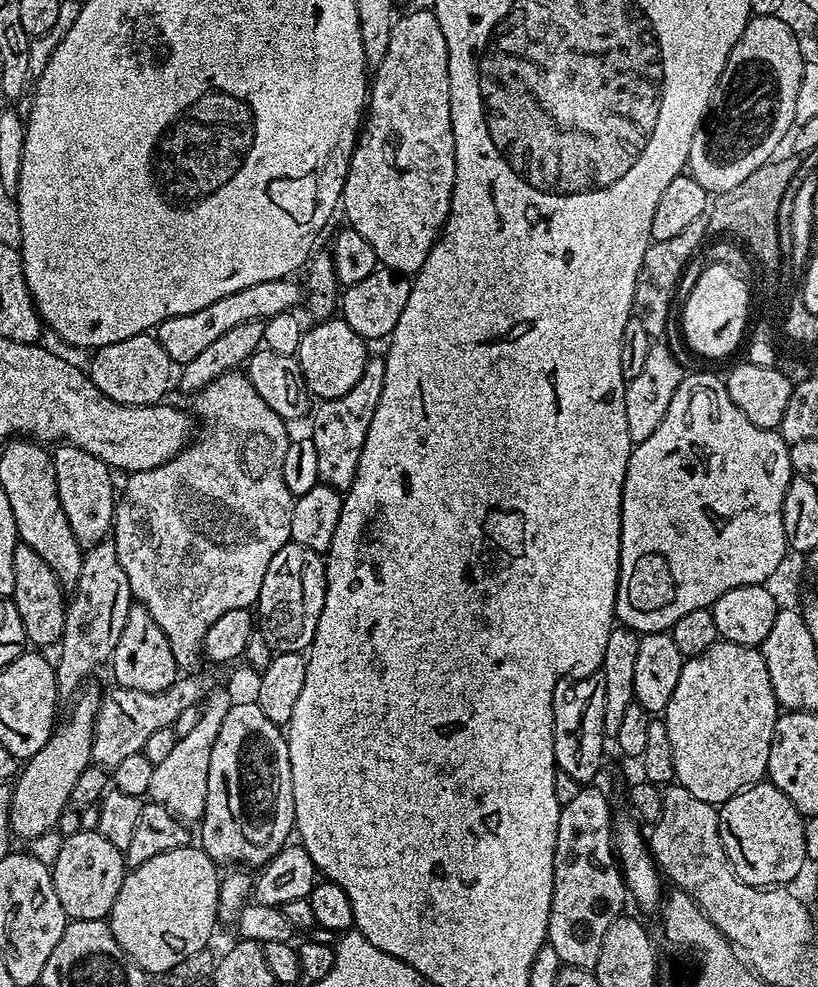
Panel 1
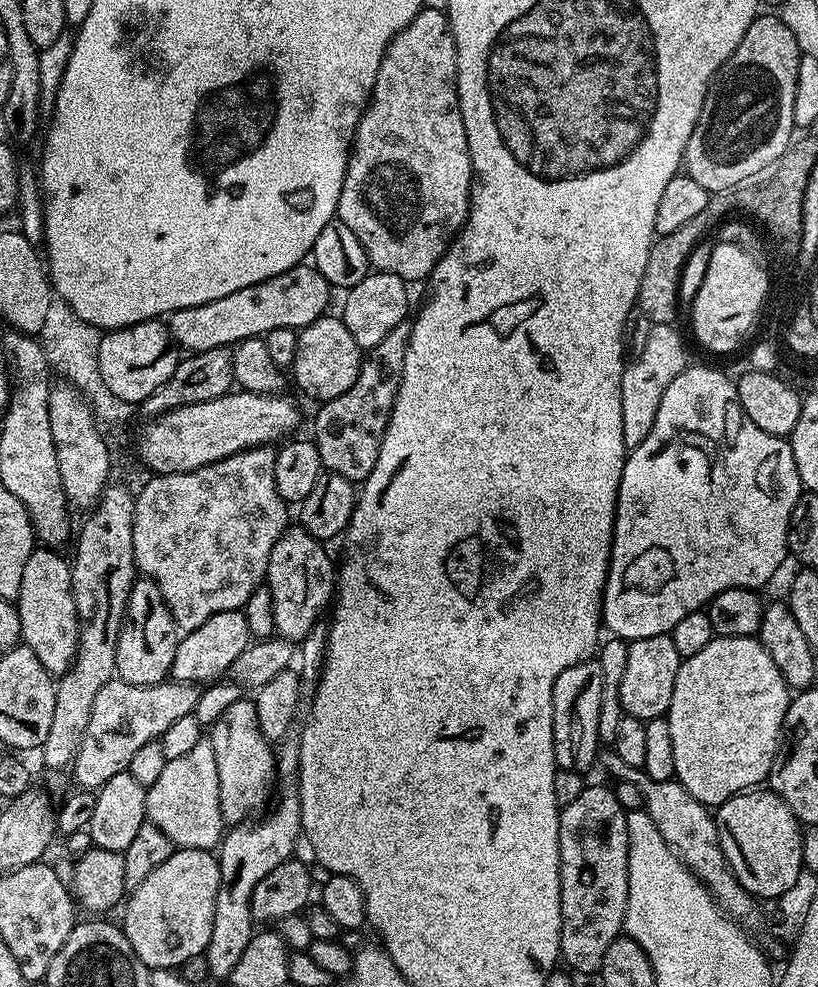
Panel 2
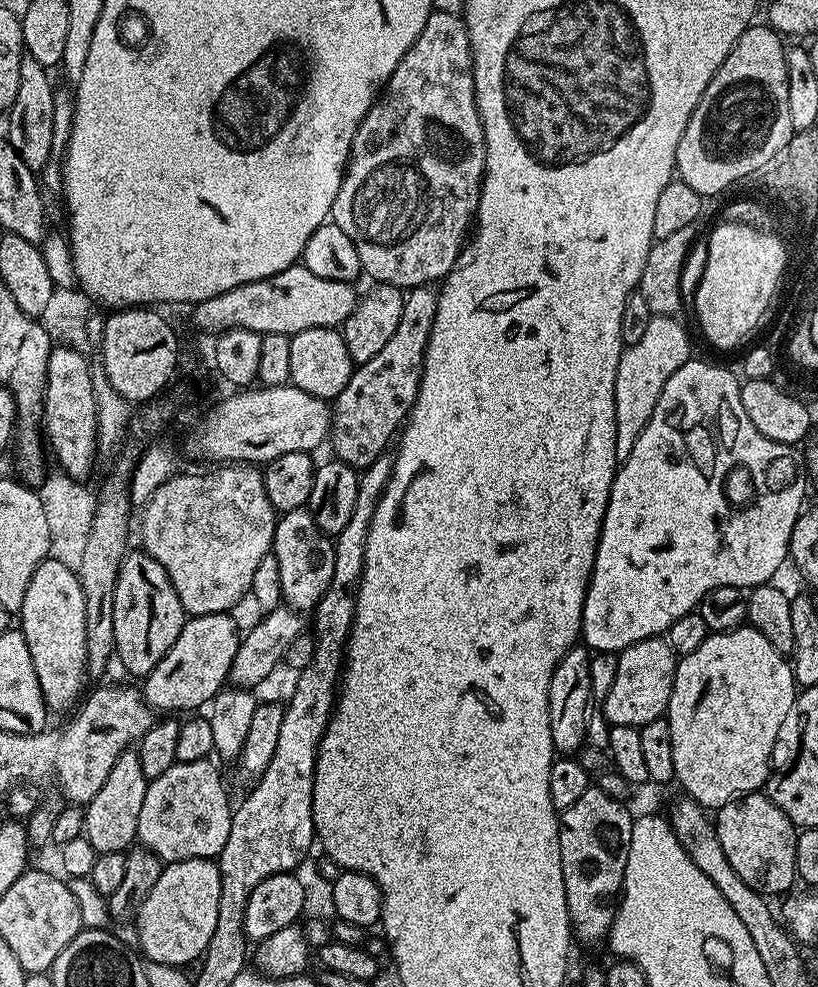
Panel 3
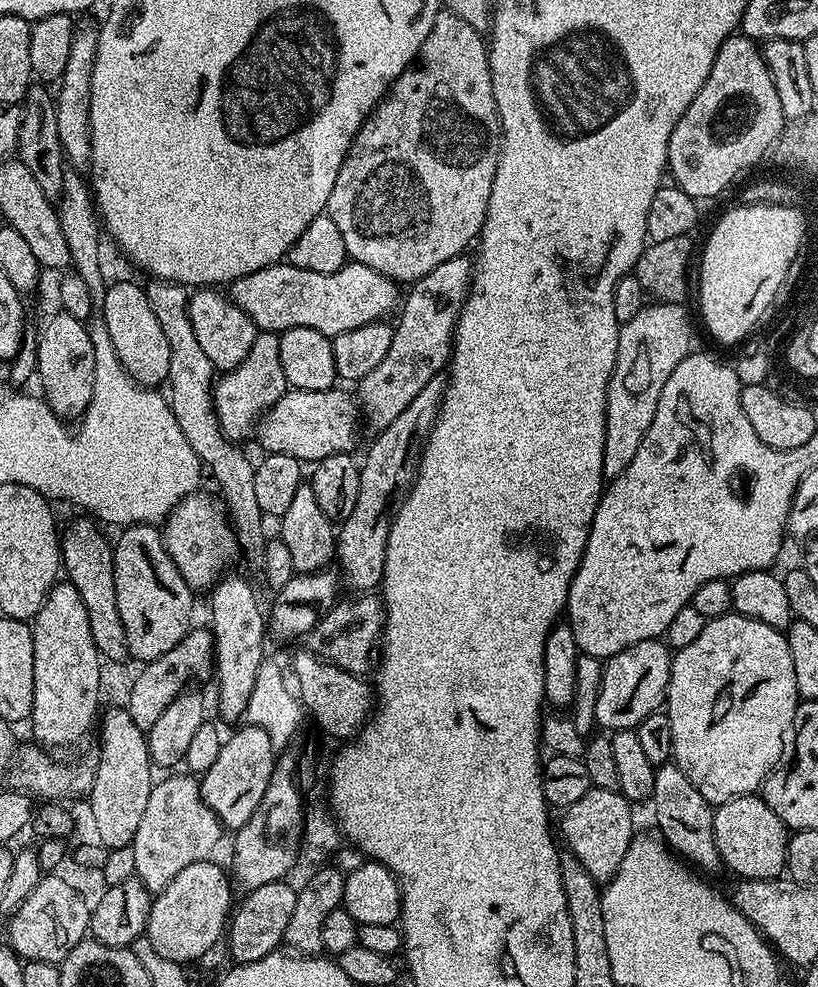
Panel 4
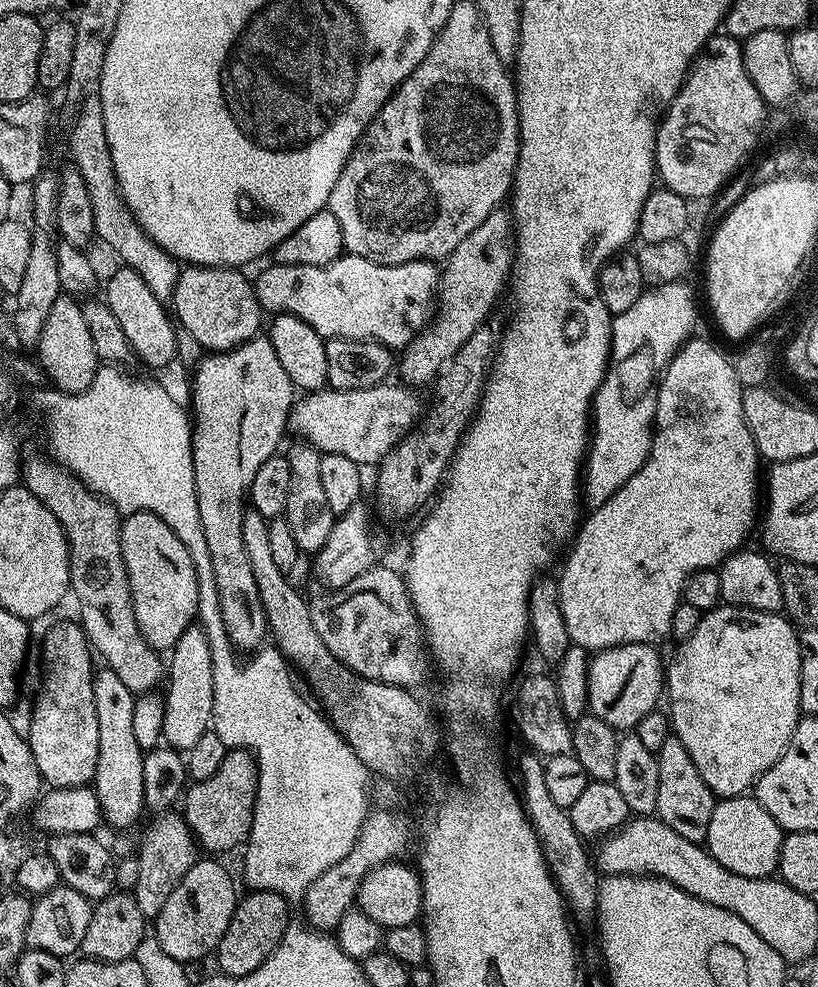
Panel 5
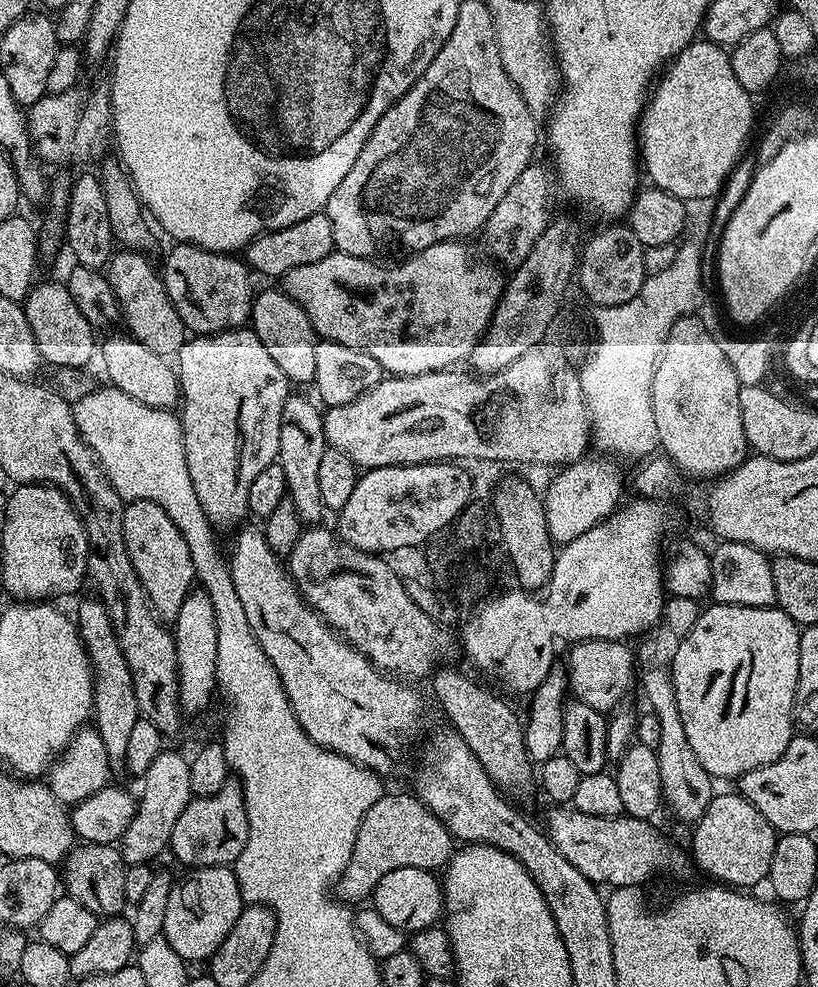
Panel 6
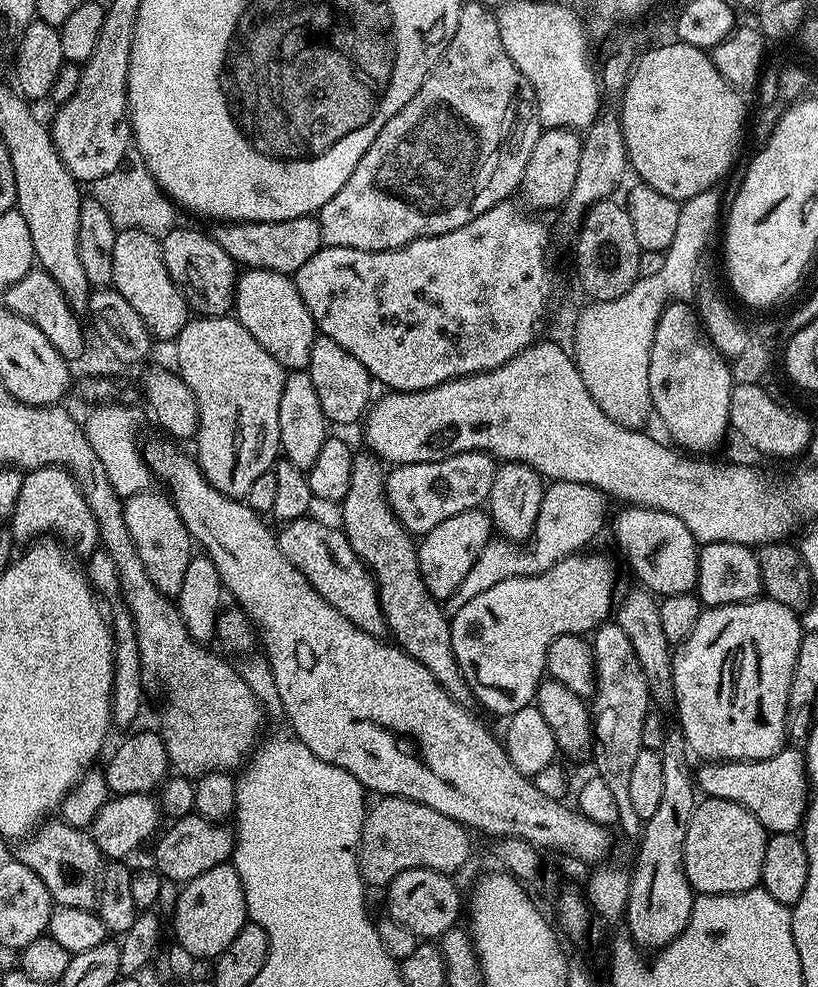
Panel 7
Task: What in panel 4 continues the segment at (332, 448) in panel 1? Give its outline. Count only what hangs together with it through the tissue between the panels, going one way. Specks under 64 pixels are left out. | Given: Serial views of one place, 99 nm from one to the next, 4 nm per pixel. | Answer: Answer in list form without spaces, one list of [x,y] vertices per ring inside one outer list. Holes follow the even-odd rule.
[[[461,254],[442,262],[442,266],[434,266],[430,274],[426,274],[409,287],[412,289],[409,290],[408,297],[405,300],[403,297],[398,308],[400,321],[395,321],[390,338],[390,351],[387,352],[386,358],[382,358],[382,363],[377,368],[370,370],[366,378],[359,380],[357,388],[360,389],[355,389],[354,395],[362,413],[363,423],[369,424],[373,433],[386,430],[386,426],[390,426],[390,422],[394,422],[394,418],[398,418],[398,414],[402,414],[402,410],[406,410],[406,406],[410,406],[410,402],[418,398],[418,390],[422,390],[422,386],[426,386],[430,378],[445,371],[452,355],[452,333],[456,330],[456,323],[472,282],[474,264],[466,257],[467,255]]]

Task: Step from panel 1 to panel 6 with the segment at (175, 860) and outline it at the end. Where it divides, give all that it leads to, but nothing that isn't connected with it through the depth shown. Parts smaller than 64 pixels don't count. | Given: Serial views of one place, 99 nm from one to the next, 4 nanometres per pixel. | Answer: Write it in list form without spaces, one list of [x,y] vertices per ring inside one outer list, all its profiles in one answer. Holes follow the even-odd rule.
[[[198,868],[187,873],[184,881],[173,883],[166,902],[163,935],[166,942],[185,962],[208,960],[222,946],[222,938],[230,934],[238,914],[245,908],[238,890],[235,871],[226,868]]]

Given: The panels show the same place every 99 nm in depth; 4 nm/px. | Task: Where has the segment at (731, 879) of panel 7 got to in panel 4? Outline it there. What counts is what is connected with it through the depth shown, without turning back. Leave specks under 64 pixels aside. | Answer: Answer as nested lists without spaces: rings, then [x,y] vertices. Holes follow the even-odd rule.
[[[756,794],[734,798],[714,811],[714,838],[721,861],[745,880],[774,880],[785,871],[789,835],[789,829],[784,827],[778,814]]]

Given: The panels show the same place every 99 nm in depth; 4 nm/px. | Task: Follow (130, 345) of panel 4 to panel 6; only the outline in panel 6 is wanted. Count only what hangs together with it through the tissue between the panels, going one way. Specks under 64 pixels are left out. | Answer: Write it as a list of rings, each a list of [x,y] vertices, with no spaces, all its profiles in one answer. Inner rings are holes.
[[[120,250],[106,265],[106,275],[120,303],[122,324],[127,335],[133,336],[142,346],[154,350],[154,354],[165,358],[175,357],[184,344],[186,329],[178,310],[166,294],[163,275],[148,261],[149,257],[135,250]]]

